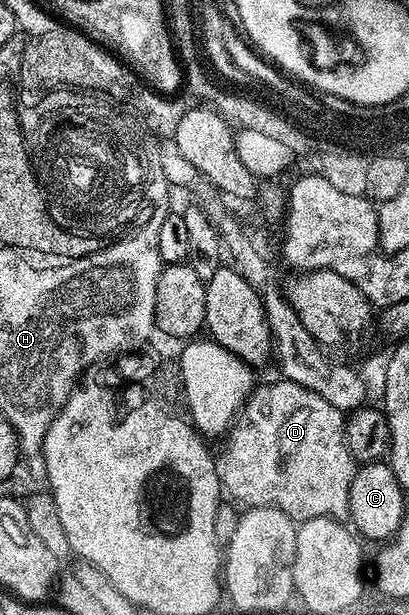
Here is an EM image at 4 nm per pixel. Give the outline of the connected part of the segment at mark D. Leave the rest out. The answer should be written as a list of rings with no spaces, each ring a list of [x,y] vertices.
[[[285,379],[277,380],[270,381],[267,385],[262,385],[262,383],[255,384],[254,389],[250,392],[250,396],[242,404],[242,409],[238,412],[238,416],[235,417],[234,424],[230,426],[229,433],[225,434],[226,450],[223,451],[222,457],[220,453],[216,461],[218,481],[222,484],[222,488],[227,494],[231,493],[235,497],[233,500],[239,506],[257,507],[259,505],[270,505],[274,509],[284,511],[295,523],[316,519],[317,517],[345,518],[350,512],[348,491],[352,487],[356,462],[354,456],[350,453],[350,448],[346,446],[346,417],[343,410],[332,407],[332,403],[328,403],[328,399],[320,399],[320,395],[316,395],[316,391],[308,391],[308,387],[300,387],[300,383],[292,383]]]

